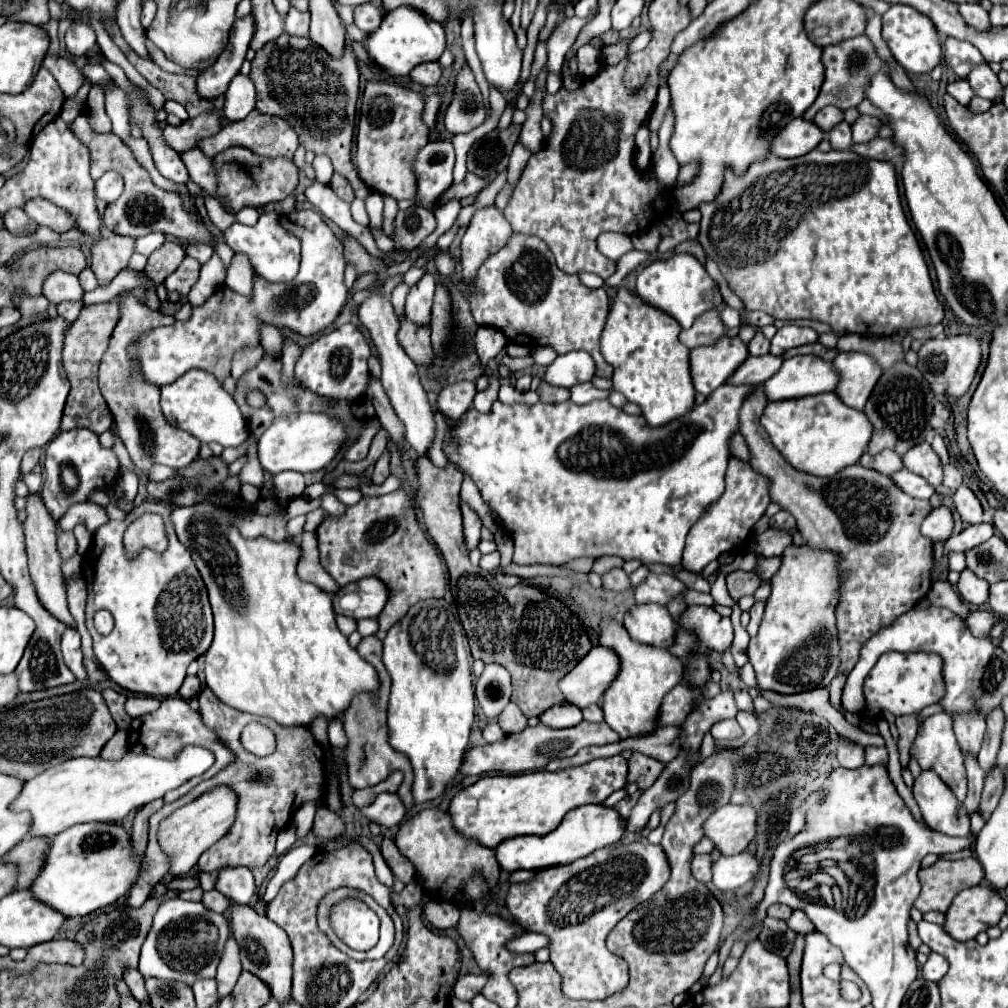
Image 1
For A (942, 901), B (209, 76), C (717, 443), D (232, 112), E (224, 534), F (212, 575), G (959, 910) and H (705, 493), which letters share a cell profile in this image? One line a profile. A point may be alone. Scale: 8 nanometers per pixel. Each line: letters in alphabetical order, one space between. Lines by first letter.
A
B
C H
D
E F
G

